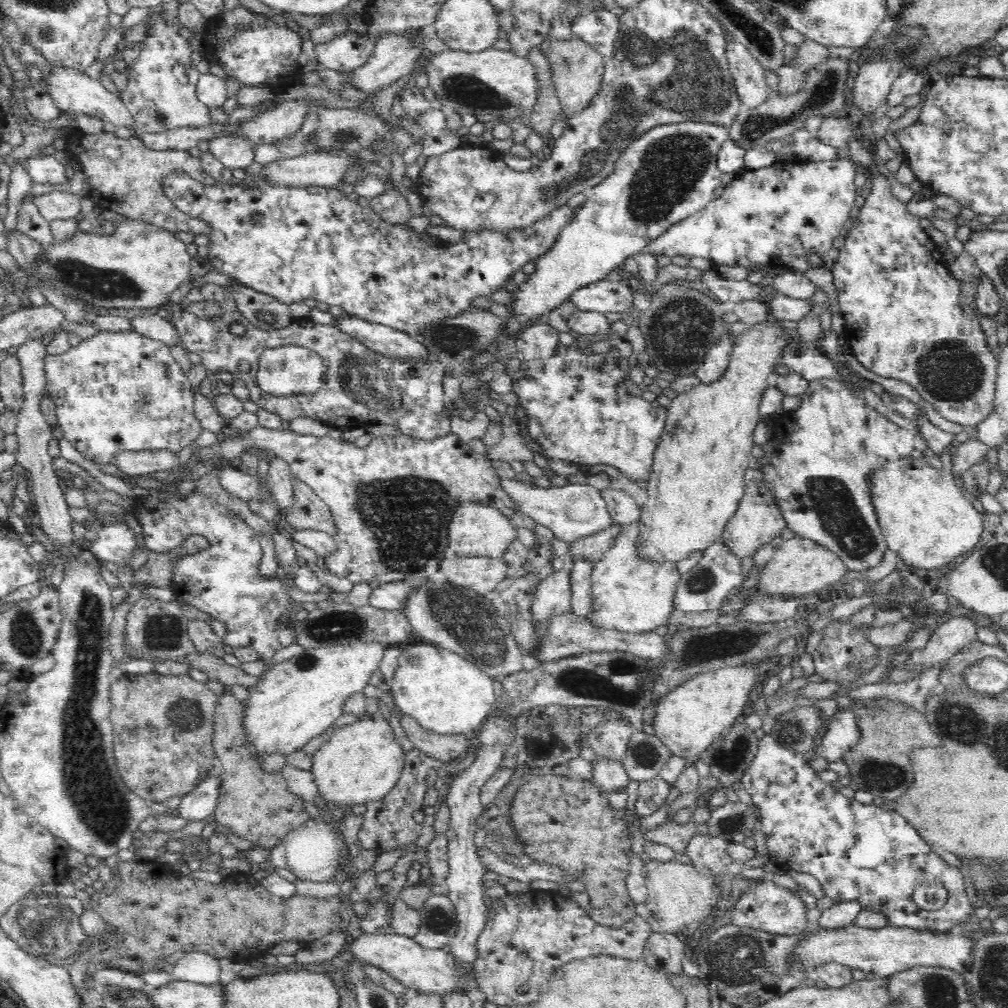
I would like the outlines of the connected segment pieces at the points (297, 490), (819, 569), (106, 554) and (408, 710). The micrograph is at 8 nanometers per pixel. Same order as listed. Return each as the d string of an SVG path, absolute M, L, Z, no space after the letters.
M294 478L293 503L284 525L286 530L318 530L336 536L338 525L330 507L315 492L300 480Z
M798 536L783 540L773 557L759 569L757 588L772 595L797 597L798 594L812 594L838 582L847 574L848 567L838 554L820 545L818 541Z
M123 520L112 524L103 524L90 544L93 561L115 562L119 567L130 566L131 555L137 550L133 531Z
M412 643L410 646L406 645L404 652L400 654L398 666L391 682L393 702L401 712L414 717L422 728L438 734L472 736L485 722L496 704L494 680L459 654L432 644L416 645Z

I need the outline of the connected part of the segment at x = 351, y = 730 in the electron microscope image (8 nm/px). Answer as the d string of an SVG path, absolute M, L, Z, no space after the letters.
M376 711L370 716L364 716L352 724L336 729L332 738L326 737L326 742L313 755L311 772L320 795L324 795L326 799L342 806L365 805L369 800L381 799L395 788L402 777L406 758L407 754L396 738L390 719L382 712Z

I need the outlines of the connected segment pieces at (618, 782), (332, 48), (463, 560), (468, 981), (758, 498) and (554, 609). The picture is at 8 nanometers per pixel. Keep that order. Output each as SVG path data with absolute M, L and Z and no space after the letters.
M596 758L592 762L592 782L604 793L622 792L630 787L630 778L620 761Z
M349 30L330 42L315 45L315 52L319 65L344 73L366 64L375 44L356 31Z
M448 554L440 561L438 574L439 578L449 580L456 588L468 588L480 596L493 596L496 594L496 586L511 575L511 570L503 558Z
M369 932L355 938L346 951L348 957L358 960L359 963L369 964L387 972L392 978L399 980L405 987L414 993L436 993L444 996L452 989L478 990L474 973L461 976L450 952L428 950L422 948L413 938L400 935L396 932L386 934L370 934Z
M751 466L745 474L743 497L739 500L734 516L730 517L723 528L720 540L726 544L726 549L736 559L742 560L748 556L754 557L764 544L768 544L772 538L778 538L780 531L784 528L786 528L786 521L764 486L761 469Z
M565 565L538 584L533 602L534 619L538 624L545 624L551 616L570 611L571 598L572 571L569 565Z

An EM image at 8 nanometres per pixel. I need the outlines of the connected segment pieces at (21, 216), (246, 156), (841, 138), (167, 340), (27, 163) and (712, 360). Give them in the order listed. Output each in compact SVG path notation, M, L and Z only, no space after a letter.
M26 198L18 207L16 214L17 229L26 236L36 240L43 247L53 241L50 223L40 214L34 206L33 198Z
M220 136L211 141L213 155L226 168L246 170L254 160L254 145L239 136Z
M843 114L842 117L838 115L823 117L822 124L815 135L820 142L844 152L845 142L850 136L860 133L861 129L862 125Z
M142 314L129 319L131 331L146 336L146 339L158 340L168 347L181 344L177 329L170 318L158 314Z
M53 155L27 157L22 160L24 170L33 183L44 188L51 188L53 184L60 184L68 180L66 165L60 163Z
M728 332L719 337L716 345L712 345L706 352L703 363L697 368L696 375L702 383L711 383L718 380L726 370L730 352L734 347L734 341Z

